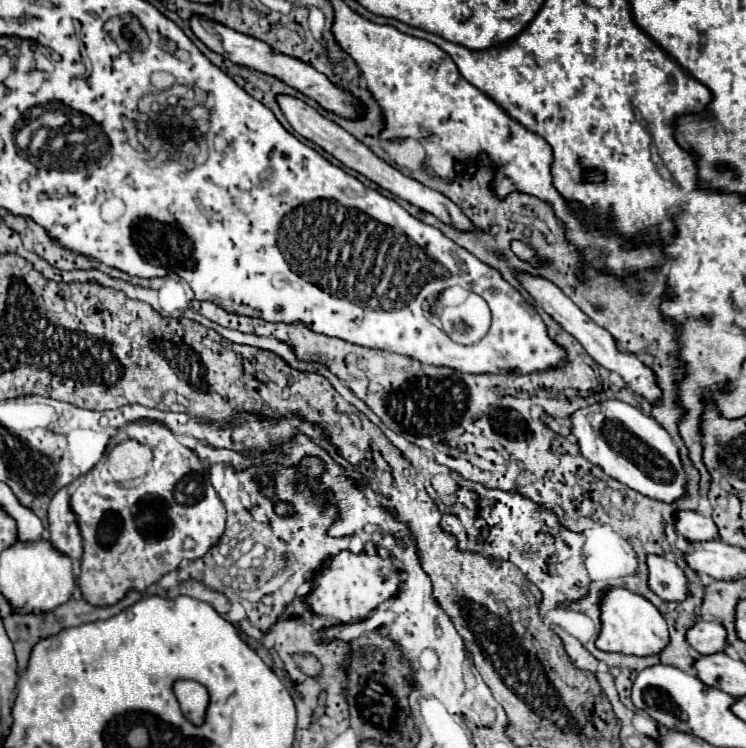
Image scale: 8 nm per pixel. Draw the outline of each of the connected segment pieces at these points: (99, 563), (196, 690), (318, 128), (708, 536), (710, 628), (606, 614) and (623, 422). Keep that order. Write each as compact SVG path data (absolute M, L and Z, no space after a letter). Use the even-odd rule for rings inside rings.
M137 420L131 426L133 438L147 444L155 456L149 474L139 486L123 488L115 482L103 482L93 468L75 484L71 500L63 488L49 504L49 542L71 560L81 560L79 586L83 598L93 606L117 604L131 590L145 592L167 572L177 570L183 558L203 558L225 530L225 508L209 482L207 466L197 454L185 448L161 422ZM187 538L195 542L189 550L183 548Z
M177 680L173 684L173 692L181 704L183 714L193 724L201 724L205 716L205 708L209 704L209 694L205 692L205 686L197 684L195 680Z
M277 96L277 102L279 102L285 118L289 120L289 124L293 126L293 130L295 130L297 134L301 134L303 138L307 138L307 140L315 142L317 146L321 146L325 152L329 152L331 156L335 156L335 158L337 158L341 164L345 164L347 168L363 174L365 178L373 180L375 184L379 184L381 188L389 190L389 192L395 194L397 198L407 200L409 204L415 204L417 208L433 214L433 216L439 218L441 222L445 222L445 224L449 224L449 226L453 226L453 228L457 228L457 230L461 230L461 232L473 232L473 230L475 230L473 222L461 212L461 208L457 208L457 204L453 204L453 202L451 202L449 198L445 198L441 192L423 186L421 182L417 182L417 180L401 174L395 166L391 166L391 164L387 164L385 160L377 158L365 144L361 144L359 140L355 140L355 138L353 138L349 132L345 132L339 124L335 124L335 122L327 120L325 116L321 116L315 108L307 106L305 102L301 102L299 98L293 98L293 96Z
M677 510L675 516L675 530L687 540L717 540L717 526L709 516L701 516L693 510Z
M697 620L685 634L689 646L699 654L713 654L725 650L725 628L717 622Z
M607 586L601 592L601 604L599 604L599 620L601 620L601 632L595 638L595 646L605 652L621 652L621 654L633 654L633 656L651 656L661 652L665 644L669 642L669 632L663 616L659 610L641 594L631 592L623 586Z
M605 400L585 408L577 408L571 416L571 434L575 436L581 454L599 466L611 478L627 484L643 496L673 502L683 496L685 474L681 472L681 460L677 446L671 436L639 408L619 402Z

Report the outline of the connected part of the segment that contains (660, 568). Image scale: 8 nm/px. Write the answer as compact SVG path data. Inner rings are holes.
M647 554L647 584L663 600L683 600L687 598L687 578L681 568L655 554Z

